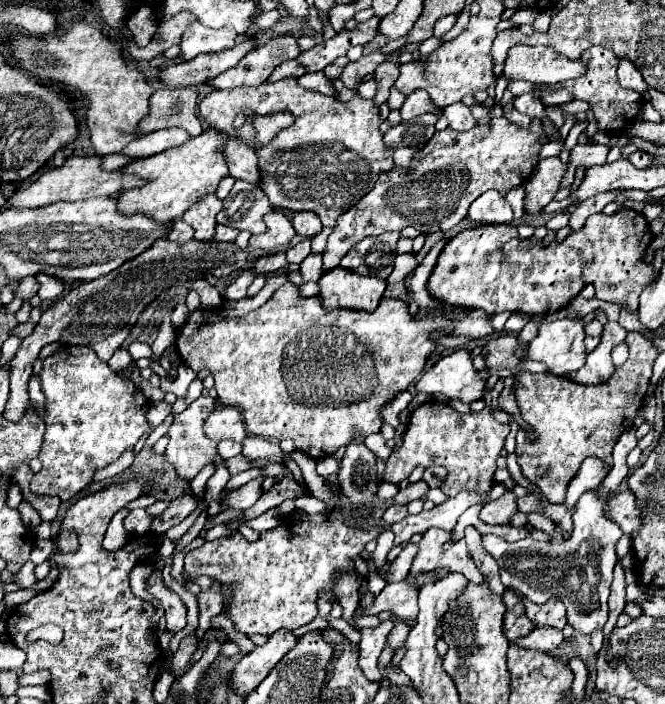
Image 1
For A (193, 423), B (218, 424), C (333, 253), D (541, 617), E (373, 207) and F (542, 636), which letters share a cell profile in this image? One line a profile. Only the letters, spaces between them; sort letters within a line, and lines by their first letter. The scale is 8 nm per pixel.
A
B
C E
D
F

